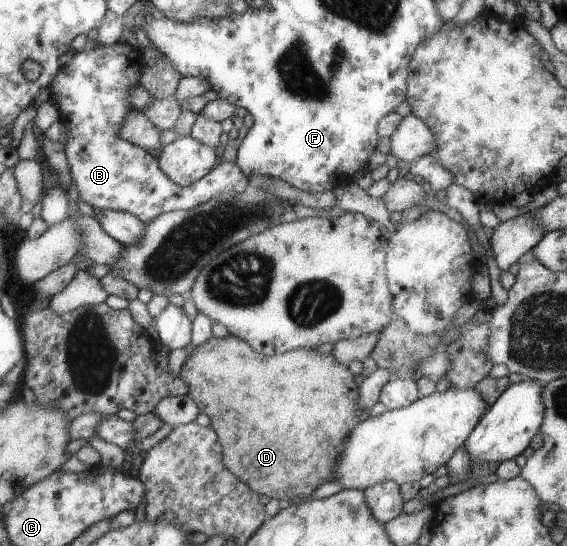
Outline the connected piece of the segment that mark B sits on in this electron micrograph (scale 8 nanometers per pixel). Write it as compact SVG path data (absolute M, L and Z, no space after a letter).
M123 43L99 45L93 50L77 52L72 60L62 67L51 84L53 94L50 101L57 106L60 118L66 122L68 128L70 139L65 145L71 172L80 188L81 198L93 208L124 210L138 216L144 222L149 222L149 219L169 211L191 210L201 203L206 203L216 194L245 190L249 184L248 176L233 162L218 164L203 179L190 184L189 187L181 187L157 166L157 160L147 149L143 150L121 136L126 116L132 109L129 104L129 92L139 85L139 74L145 66L142 53L137 47Z

